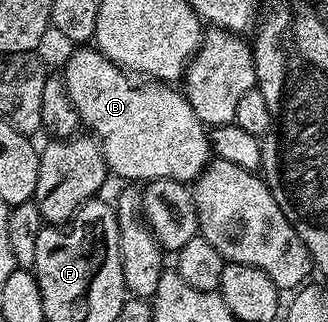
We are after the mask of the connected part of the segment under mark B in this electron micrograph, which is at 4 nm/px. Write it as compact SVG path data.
M77 49L65 63L63 78L65 88L82 124L91 132L92 138L101 145L105 166L113 171L121 181L152 181L154 179L174 179L186 185L204 171L211 161L209 149L209 131L204 123L195 117L195 109L185 100L176 86L166 85L160 81L134 81L120 67L111 62L96 49Z

